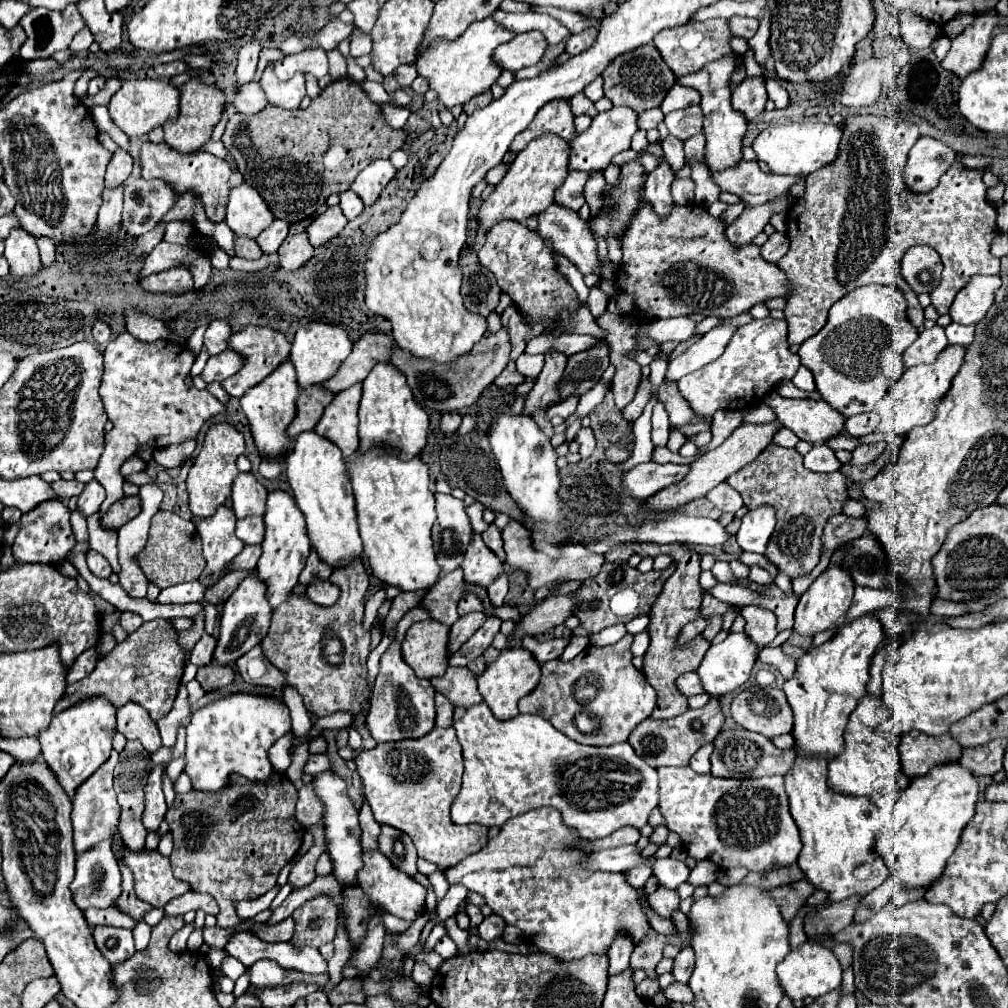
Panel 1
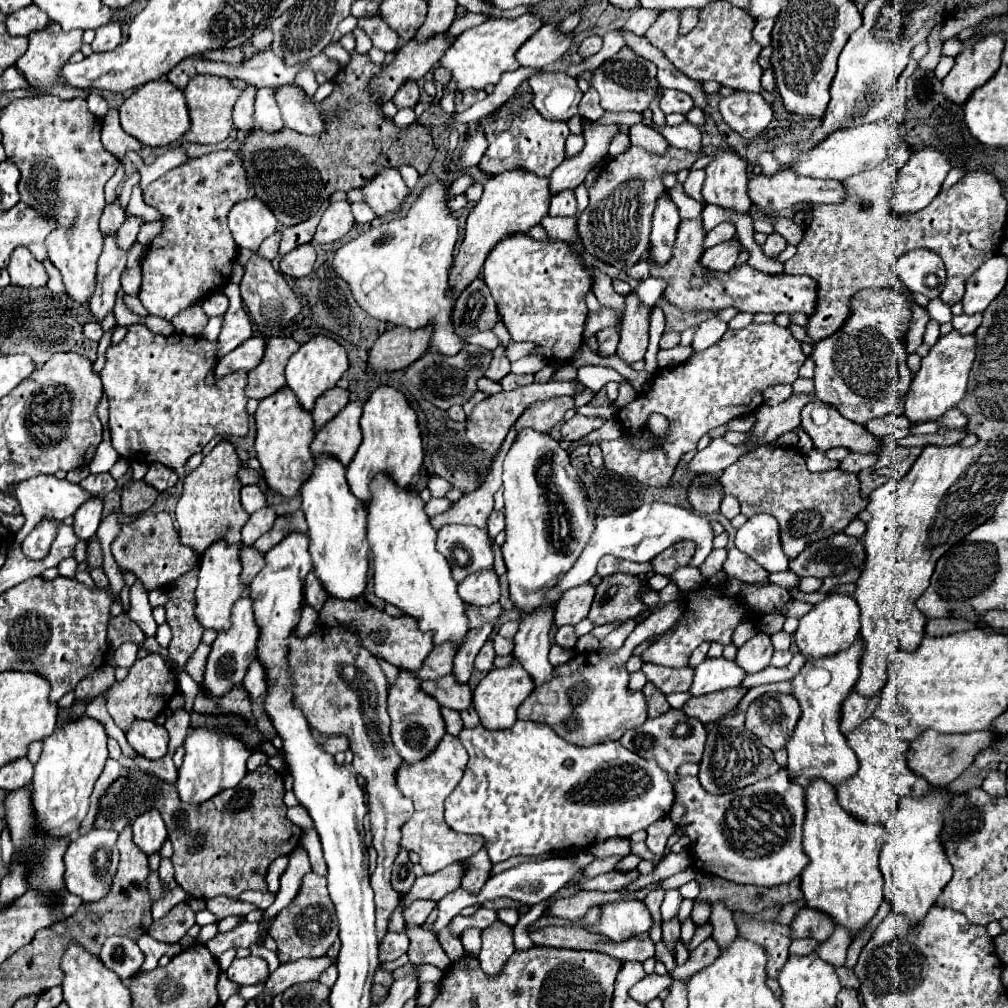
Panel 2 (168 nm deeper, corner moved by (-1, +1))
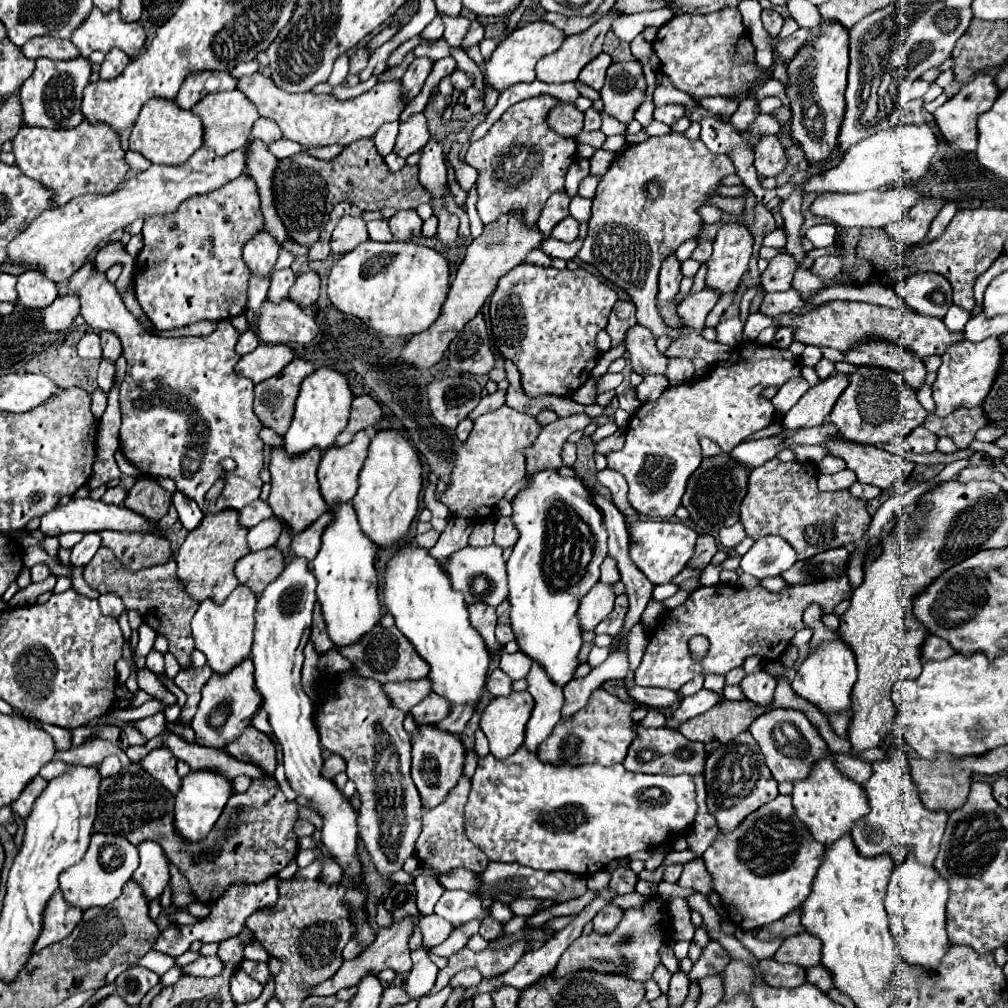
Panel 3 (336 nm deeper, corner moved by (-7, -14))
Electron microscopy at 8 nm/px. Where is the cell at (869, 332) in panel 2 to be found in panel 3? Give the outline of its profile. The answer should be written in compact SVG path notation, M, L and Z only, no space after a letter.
M858 365L848 377L848 387L836 401L830 413L830 421L838 427L840 435L848 441L880 445L894 437L904 437L918 425L922 425L928 411L918 403L916 391L908 387L902 377L892 369L878 369L868 365Z

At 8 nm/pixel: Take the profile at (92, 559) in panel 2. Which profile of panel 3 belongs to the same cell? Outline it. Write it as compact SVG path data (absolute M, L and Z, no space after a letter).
M100 547L98 553L92 557L92 561L84 567L84 581L98 593L116 593L128 609L136 609L154 631L164 633L168 637L170 641L168 651L178 659L182 669L188 669L192 663L192 651L194 651L190 621L198 609L198 603L184 589L184 583L178 579L176 569L178 569L176 561L170 559L166 565L156 565L138 573L130 573L116 561L116 557L112 555L112 549Z

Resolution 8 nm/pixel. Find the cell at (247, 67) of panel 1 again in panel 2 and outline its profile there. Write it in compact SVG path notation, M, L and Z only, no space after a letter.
M250 86L242 92L242 96L238 98L238 102L234 106L234 126L236 126L236 130L240 130L244 134L248 134L256 128L254 118L252 118L252 114L254 114L254 96L256 96L256 88Z

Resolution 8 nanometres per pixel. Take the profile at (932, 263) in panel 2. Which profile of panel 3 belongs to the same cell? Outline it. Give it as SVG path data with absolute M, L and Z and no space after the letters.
M916 273L894 285L902 301L920 315L944 317L952 305L952 287L944 275Z

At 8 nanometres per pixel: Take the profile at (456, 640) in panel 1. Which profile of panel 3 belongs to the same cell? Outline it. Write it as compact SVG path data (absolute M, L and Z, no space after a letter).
M424 677L420 681L386 683L384 691L388 691L388 697L392 699L392 703L396 703L396 707L400 707L402 711L410 711L432 693L432 681Z

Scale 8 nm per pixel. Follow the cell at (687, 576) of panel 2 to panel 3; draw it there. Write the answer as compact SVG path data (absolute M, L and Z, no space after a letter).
M666 583L666 585L656 585L654 587L654 591L652 591L652 597L656 599L656 601L664 601L664 599L668 599L668 597L672 597L674 593L678 593L678 585L674 585L674 583Z

